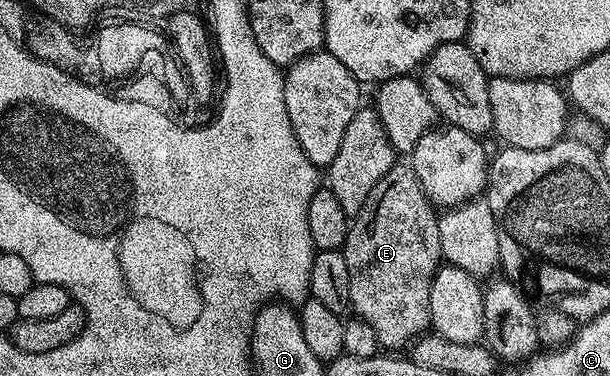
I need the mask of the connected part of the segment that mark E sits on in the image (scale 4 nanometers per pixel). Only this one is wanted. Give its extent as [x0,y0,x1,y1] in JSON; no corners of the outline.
[342,163,442,351]

